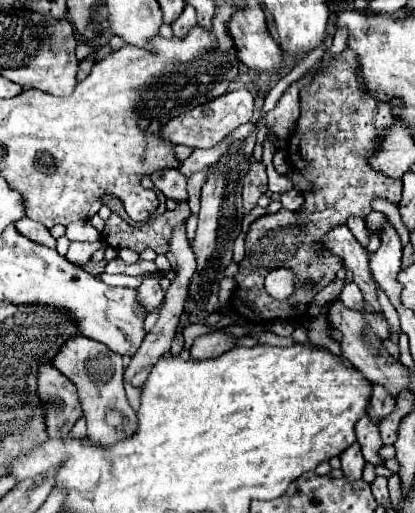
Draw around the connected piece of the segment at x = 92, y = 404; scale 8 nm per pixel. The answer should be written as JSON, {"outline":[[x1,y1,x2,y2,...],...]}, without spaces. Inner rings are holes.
{"outline":[[78,334,62,344,62,348,58,350,58,354,52,360,52,366,76,384,80,404,82,404,82,410,84,410,84,416,88,422,90,440,94,440,96,444,114,444,114,440,122,440,122,436,130,436,130,432,134,432,136,416,134,416,134,410,130,408,126,394,124,394,124,386,122,386,124,368,122,368,120,354,108,350,104,344,100,344,92,338],[112,410,118,410,124,414,124,422,126,422,124,430,126,432,120,432,120,426,114,428,106,422,106,416]]}

